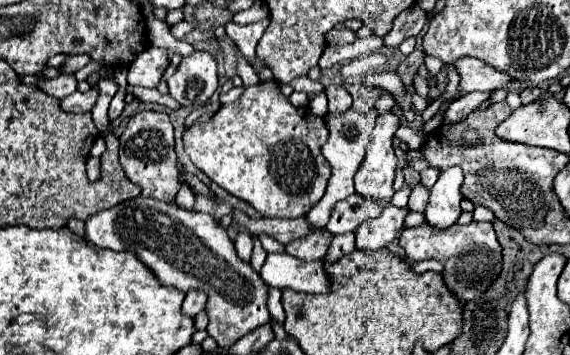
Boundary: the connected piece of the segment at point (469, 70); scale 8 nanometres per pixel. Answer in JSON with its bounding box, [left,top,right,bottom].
[456,57,514,93]

